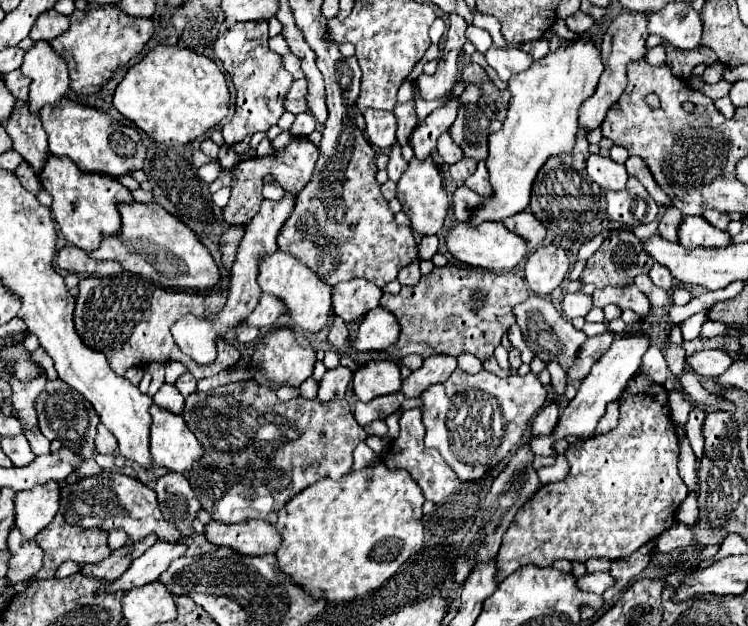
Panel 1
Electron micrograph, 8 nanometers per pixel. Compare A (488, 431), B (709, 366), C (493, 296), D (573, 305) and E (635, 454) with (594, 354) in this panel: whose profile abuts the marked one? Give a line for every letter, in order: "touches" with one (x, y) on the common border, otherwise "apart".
A: apart
B: apart
C: apart
D: apart
E: apart

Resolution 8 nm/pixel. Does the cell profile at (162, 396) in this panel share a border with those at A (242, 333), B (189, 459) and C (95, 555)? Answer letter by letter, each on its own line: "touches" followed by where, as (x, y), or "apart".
A: apart
B: touches (166, 409)
C: apart

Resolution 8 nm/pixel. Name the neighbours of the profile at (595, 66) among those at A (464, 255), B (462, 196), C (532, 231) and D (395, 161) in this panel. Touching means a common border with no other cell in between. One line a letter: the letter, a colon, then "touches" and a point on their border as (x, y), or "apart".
A: touches (482, 223)
B: touches (471, 209)
C: touches (515, 214)
D: apart

